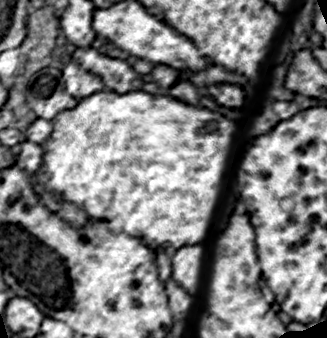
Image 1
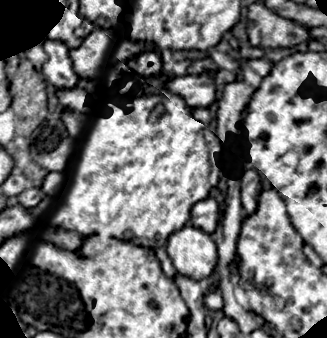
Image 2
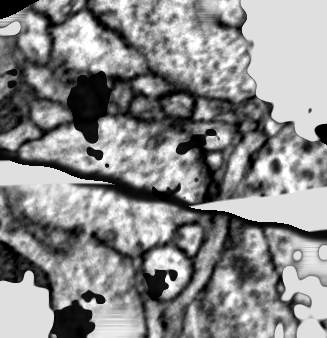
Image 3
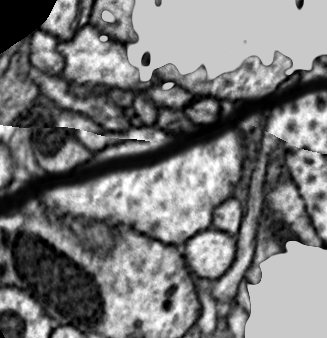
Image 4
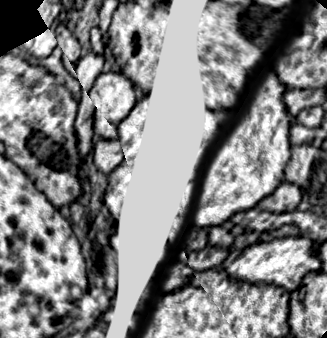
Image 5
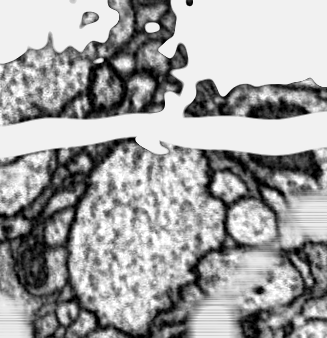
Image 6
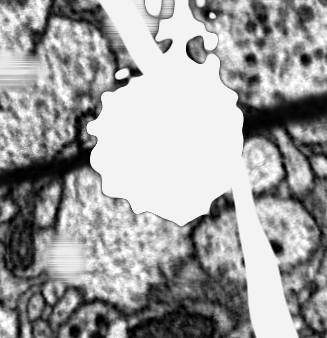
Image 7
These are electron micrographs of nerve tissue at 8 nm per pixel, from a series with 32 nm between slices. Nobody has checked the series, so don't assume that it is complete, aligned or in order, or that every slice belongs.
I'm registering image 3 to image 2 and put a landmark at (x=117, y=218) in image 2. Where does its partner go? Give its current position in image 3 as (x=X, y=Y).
(x=103, y=215)

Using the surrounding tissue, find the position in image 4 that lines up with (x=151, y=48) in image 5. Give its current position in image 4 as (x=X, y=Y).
(x=154, y=289)

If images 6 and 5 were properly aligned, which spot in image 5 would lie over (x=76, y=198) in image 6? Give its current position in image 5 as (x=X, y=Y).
(x=246, y=212)

